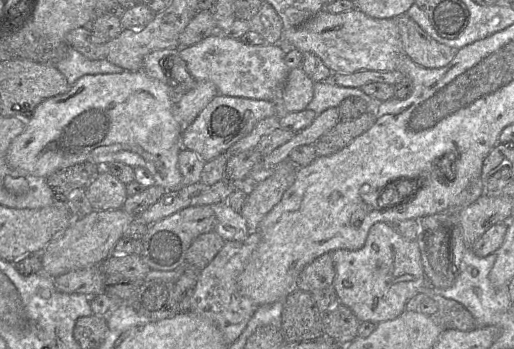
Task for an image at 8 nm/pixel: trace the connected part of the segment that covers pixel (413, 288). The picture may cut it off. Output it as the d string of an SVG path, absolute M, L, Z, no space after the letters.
M376 222L371 226L362 248L358 250L337 249L330 253L335 267L335 278L332 286L336 291L339 302L348 307L359 321L380 323L393 320L405 311L405 305L412 296L416 293L424 293L436 302L437 312L430 317L433 317L443 330L473 331L481 328L479 322L463 305L443 297L437 292L439 289L434 288L427 281L416 241L401 236L386 222Z

